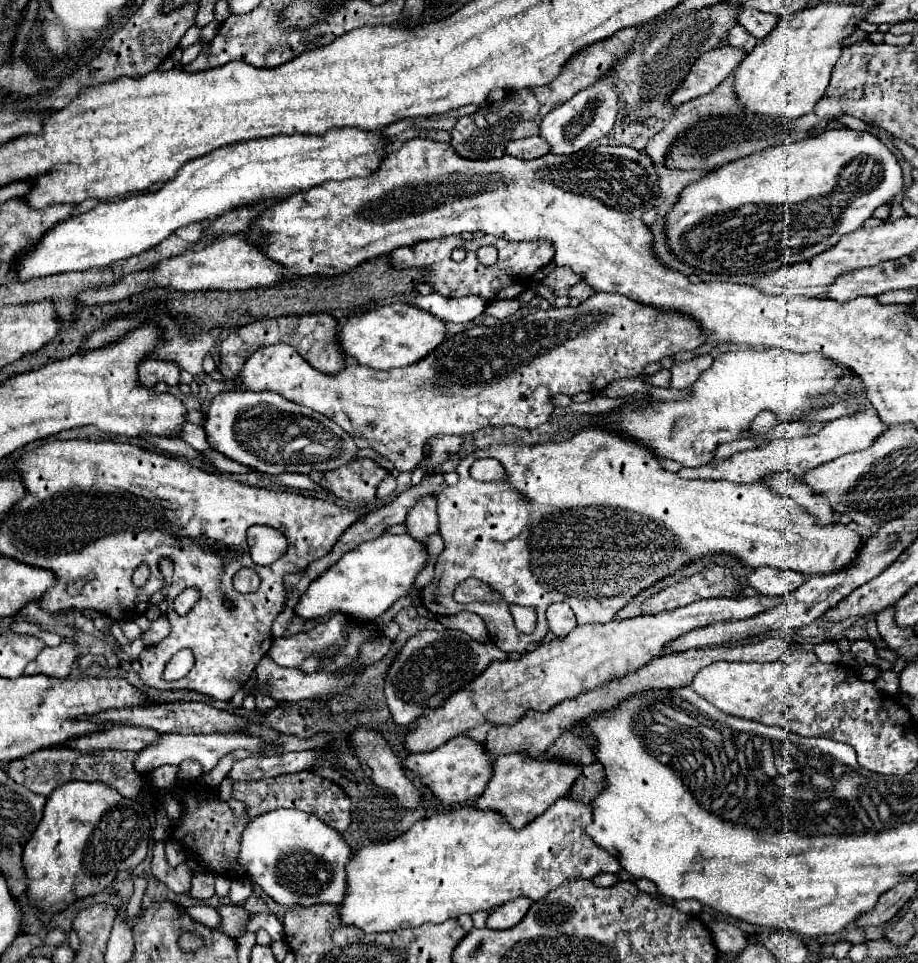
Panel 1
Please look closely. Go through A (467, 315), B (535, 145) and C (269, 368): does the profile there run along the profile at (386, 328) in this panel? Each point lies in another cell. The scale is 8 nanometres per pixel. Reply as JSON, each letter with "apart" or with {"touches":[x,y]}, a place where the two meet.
{"A":{"touches":[428,312]},"B":"apart","C":{"touches":[399,367]}}

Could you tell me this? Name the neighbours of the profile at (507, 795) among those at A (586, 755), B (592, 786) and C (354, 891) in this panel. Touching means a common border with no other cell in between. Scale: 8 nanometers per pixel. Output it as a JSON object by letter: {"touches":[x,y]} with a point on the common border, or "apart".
{"A":{"touches":[561,761]},"B":{"touches":[573,782]},"C":{"touches":[507,822]}}

